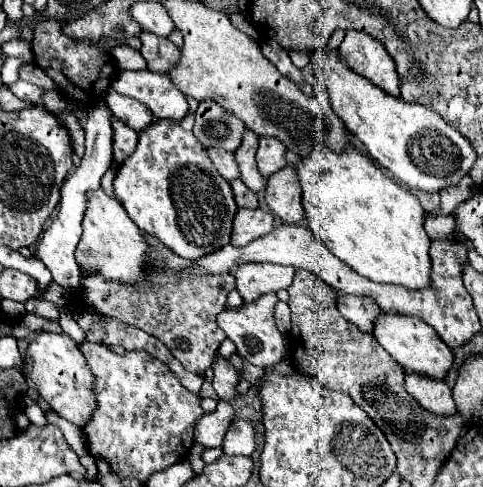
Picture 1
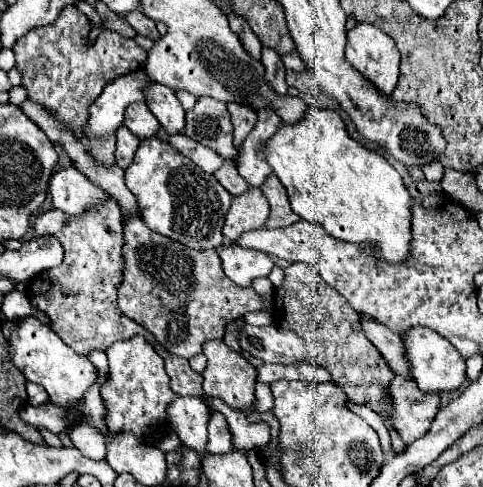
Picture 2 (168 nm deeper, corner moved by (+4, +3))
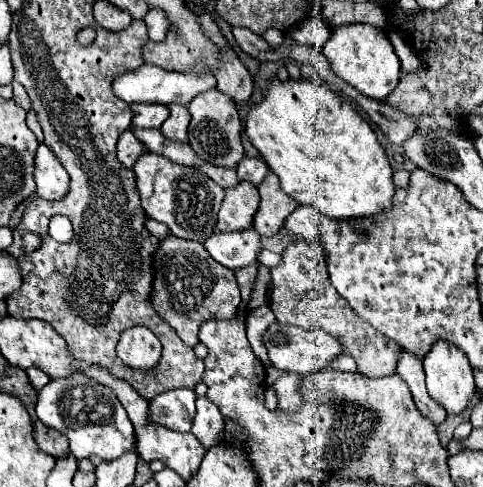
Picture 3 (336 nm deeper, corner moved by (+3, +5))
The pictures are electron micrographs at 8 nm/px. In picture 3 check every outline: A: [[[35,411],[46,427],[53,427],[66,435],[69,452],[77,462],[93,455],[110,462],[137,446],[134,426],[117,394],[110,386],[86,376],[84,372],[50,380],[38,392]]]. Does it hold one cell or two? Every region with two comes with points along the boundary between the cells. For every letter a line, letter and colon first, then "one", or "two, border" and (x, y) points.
A: one

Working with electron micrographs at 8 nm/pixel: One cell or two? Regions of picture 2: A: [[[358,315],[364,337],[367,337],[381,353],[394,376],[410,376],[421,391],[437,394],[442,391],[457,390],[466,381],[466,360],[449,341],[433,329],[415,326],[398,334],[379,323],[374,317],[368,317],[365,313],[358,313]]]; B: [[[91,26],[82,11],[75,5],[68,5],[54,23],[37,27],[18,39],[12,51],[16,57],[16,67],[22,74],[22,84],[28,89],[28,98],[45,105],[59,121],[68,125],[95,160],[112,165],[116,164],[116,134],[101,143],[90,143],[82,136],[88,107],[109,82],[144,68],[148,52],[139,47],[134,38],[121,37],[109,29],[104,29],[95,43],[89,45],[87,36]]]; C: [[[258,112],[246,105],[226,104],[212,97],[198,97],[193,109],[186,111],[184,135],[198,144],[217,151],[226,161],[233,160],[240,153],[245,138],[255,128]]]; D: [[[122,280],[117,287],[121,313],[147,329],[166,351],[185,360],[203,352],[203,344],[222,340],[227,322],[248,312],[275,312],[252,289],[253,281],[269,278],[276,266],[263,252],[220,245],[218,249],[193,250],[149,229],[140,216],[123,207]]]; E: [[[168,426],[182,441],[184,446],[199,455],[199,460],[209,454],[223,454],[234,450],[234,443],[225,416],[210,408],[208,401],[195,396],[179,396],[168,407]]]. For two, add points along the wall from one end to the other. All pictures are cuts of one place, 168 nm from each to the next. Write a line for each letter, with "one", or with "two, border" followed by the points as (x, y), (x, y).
A: two, border (398, 334), (397, 336), (402, 344), (404, 359), (408, 365), (410, 375)
B: one
C: two, border (227, 104), (230, 123), (233, 128), (231, 142), (239, 152)
D: two, border (218, 249), (217, 252), (224, 274), (241, 287), (251, 287)
E: two, border (212, 410), (207, 423), (207, 441), (205, 444), (205, 448), (210, 453)

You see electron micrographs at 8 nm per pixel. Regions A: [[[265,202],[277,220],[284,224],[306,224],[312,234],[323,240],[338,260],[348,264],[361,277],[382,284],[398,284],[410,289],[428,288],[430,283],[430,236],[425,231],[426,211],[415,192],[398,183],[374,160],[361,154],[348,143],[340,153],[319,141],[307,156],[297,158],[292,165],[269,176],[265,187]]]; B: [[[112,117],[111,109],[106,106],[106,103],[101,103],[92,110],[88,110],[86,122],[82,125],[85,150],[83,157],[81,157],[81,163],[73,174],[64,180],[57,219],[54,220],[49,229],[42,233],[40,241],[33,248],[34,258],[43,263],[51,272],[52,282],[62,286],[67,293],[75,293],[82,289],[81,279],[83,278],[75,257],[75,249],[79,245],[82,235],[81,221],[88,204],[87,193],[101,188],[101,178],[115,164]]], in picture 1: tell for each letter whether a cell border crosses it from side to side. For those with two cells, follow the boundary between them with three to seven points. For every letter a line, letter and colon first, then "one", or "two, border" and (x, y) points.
A: two, border (292, 165), (301, 190), (301, 205), (305, 216), (305, 223)
B: one

